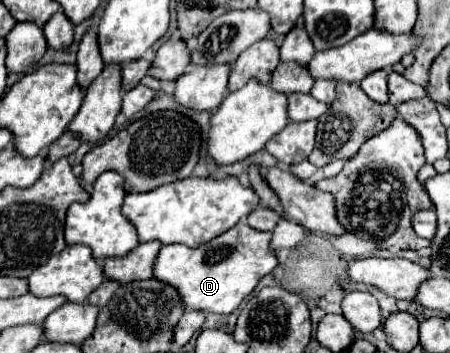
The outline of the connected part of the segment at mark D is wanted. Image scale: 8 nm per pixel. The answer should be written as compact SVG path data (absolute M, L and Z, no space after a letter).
M240 222L226 234L220 234L198 248L168 244L160 248L154 264L154 276L162 282L174 284L182 294L186 308L230 314L256 288L256 284L278 266L278 258L270 250L270 240L272 232L260 232L246 222Z

